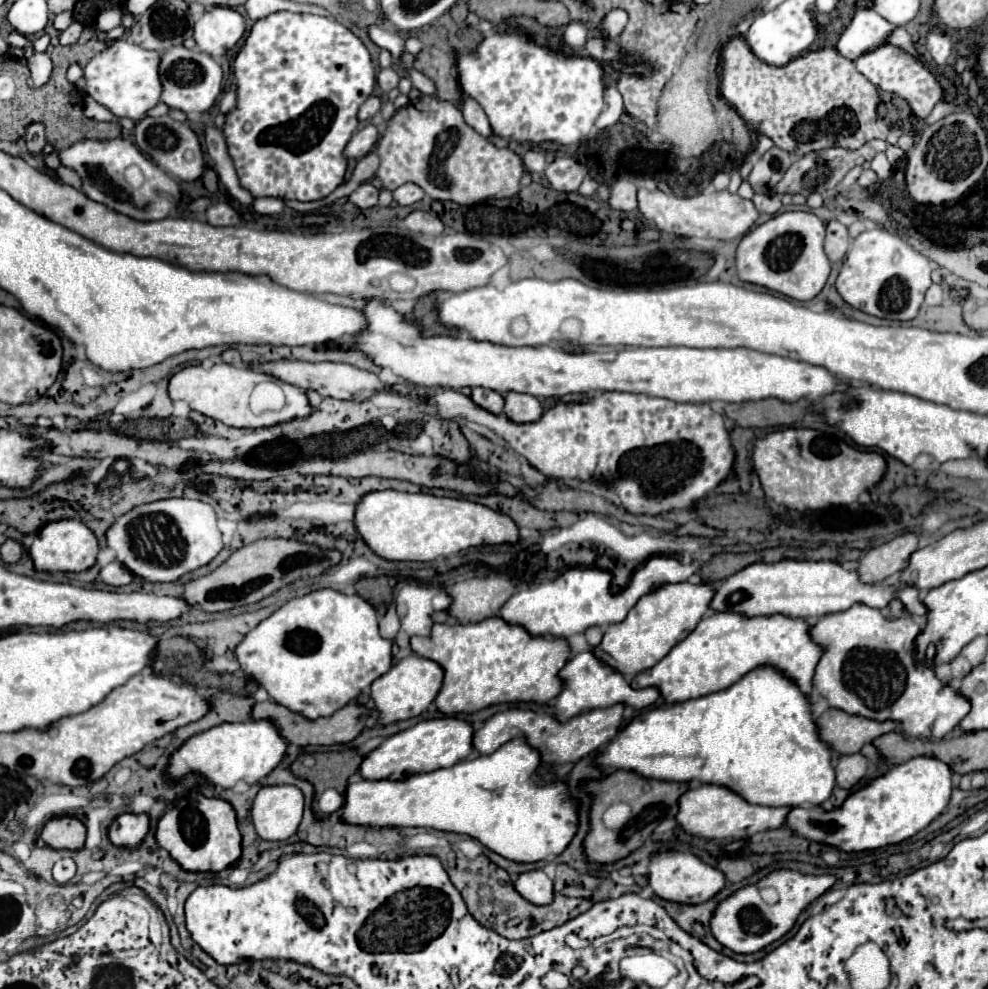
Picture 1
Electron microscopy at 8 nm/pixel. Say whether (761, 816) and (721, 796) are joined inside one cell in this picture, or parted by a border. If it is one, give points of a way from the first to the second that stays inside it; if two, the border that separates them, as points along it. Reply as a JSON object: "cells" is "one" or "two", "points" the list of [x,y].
{"cells":"one","points":[[751,808]]}

